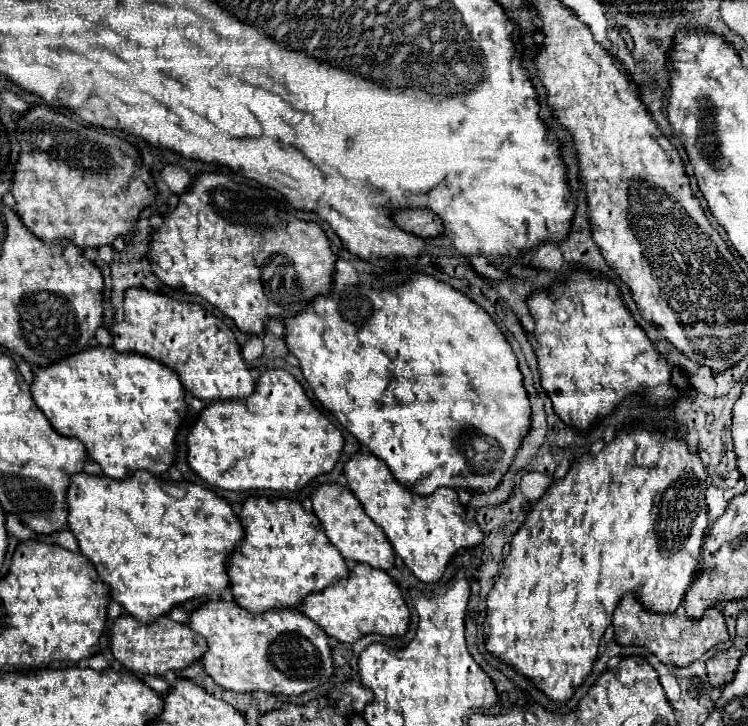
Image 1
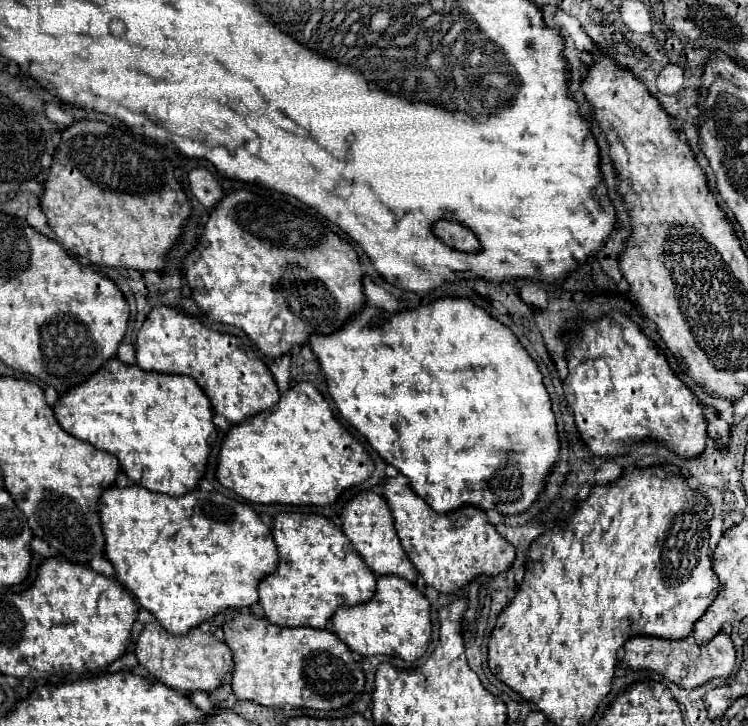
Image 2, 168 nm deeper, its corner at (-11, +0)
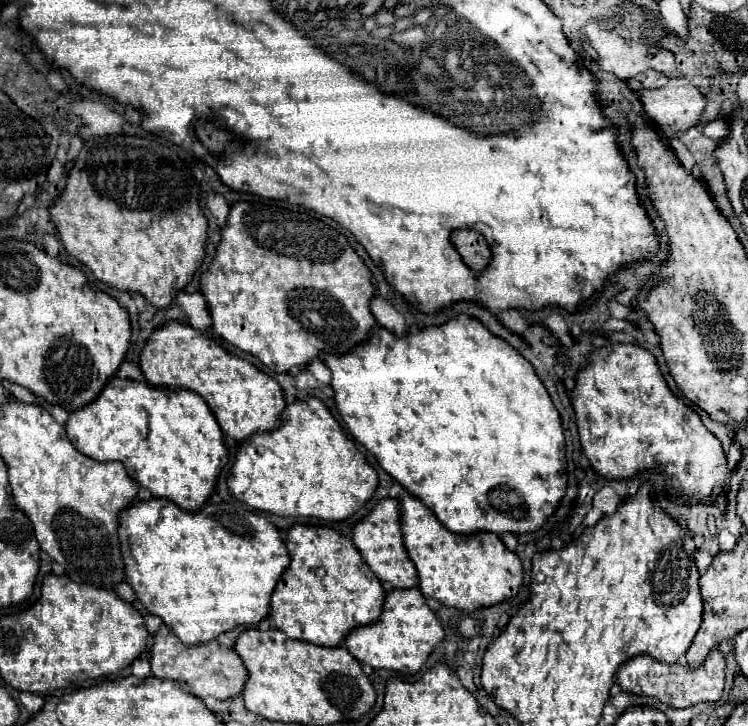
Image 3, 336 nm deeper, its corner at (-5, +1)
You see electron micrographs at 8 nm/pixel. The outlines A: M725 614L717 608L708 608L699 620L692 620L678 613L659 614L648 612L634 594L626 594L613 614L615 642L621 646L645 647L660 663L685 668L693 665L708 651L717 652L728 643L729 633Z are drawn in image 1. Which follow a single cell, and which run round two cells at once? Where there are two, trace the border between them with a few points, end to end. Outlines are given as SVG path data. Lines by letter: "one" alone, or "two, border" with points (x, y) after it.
A: one

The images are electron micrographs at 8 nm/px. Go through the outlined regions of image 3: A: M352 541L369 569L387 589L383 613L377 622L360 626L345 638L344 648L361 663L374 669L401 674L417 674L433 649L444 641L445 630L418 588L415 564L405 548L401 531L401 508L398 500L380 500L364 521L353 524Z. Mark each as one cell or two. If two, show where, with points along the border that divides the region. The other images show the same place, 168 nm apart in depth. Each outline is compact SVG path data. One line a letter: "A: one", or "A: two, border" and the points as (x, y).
A: two, border (417, 587), (402, 588), (387, 590)

